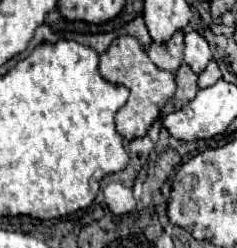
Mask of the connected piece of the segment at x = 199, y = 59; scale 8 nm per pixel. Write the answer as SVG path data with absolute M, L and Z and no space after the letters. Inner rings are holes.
M188 32L186 38L184 38L184 42L186 42L184 62L196 74L200 74L208 66L208 62L212 60L212 50L208 46L208 40L202 34L198 34L198 32Z

